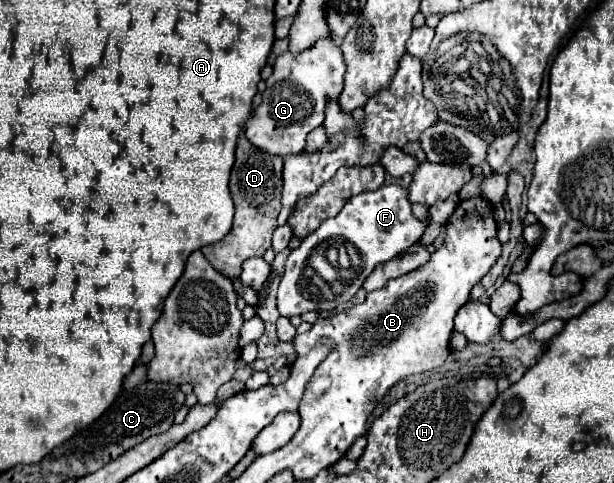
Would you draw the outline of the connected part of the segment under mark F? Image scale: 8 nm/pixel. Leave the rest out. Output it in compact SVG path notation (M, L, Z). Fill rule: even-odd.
M391 184L391 186L381 186L379 190L373 192L363 192L363 194L355 194L347 200L347 204L343 206L343 210L335 216L325 220L315 232L311 232L297 250L291 250L287 264L285 264L285 274L281 278L279 284L279 292L277 292L277 308L279 314L285 318L291 316L301 316L303 312L309 310L323 310L323 308L333 308L333 300L341 296L341 304L349 302L355 292L361 288L363 280L371 274L371 270L379 264L379 262L387 262L391 258L395 258L397 254L405 252L413 242L417 242L423 232L425 232L425 222L417 220L411 214L411 204L407 200L407 188L399 186L399 184ZM341 246L345 246L345 252L349 254L351 264L347 268L337 268L331 266L331 262L325 256L325 250L339 250Z

